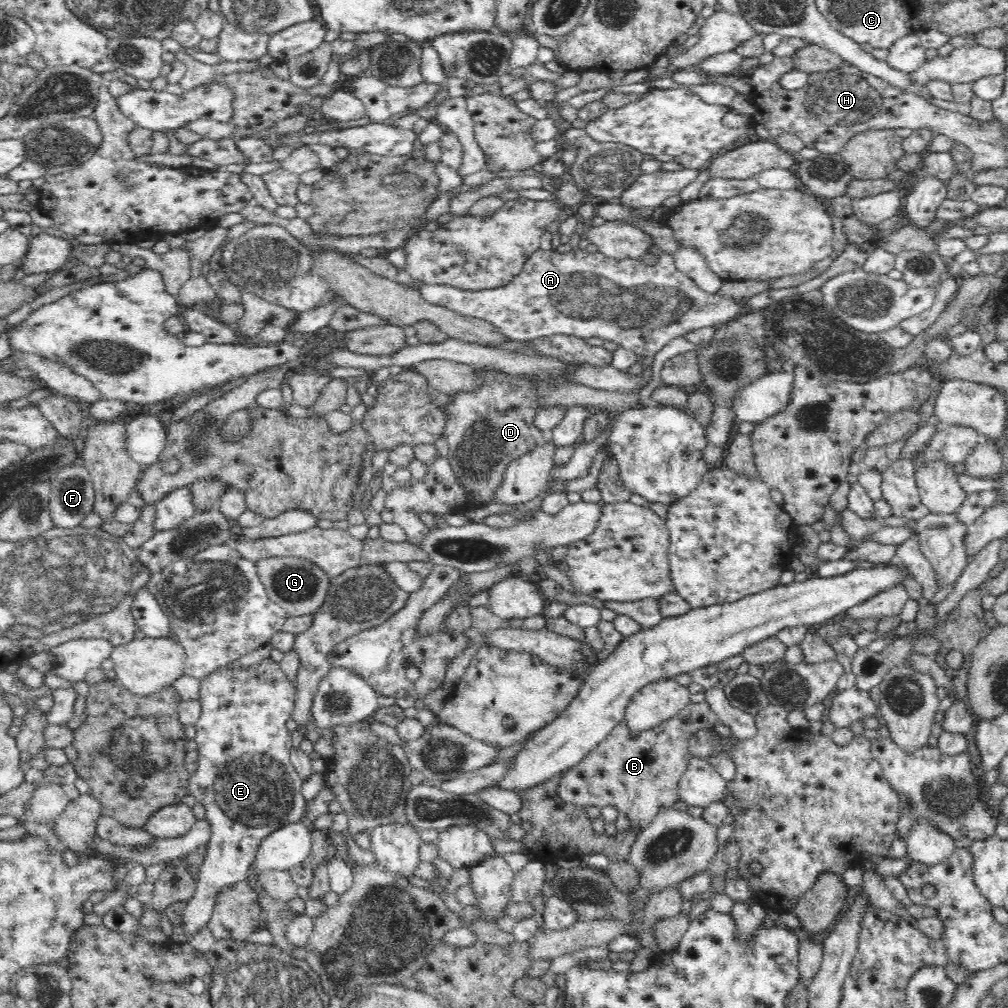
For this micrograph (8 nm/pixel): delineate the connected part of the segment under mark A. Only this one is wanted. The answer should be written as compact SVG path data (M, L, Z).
M655 247L649 253L656 257L658 262L655 265L646 266L643 258L616 261L599 251L589 254L580 248L564 254L552 249L539 249L526 260L522 270L501 287L466 290L454 285L427 284L421 292L432 304L449 308L458 315L486 320L498 326L510 340L533 341L560 334L585 340L597 336L602 340L616 342L623 349L644 358L655 356L678 336L702 328L721 326L742 315L739 300L704 292L688 275L675 267L673 255Z

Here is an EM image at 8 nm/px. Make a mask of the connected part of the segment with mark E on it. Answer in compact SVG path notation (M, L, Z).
M270 658L247 670L232 671L226 666L201 681L199 704L202 714L195 725L198 762L197 769L189 778L189 794L204 806L212 836L199 866L194 894L184 908L182 923L190 941L196 931L211 919L218 894L232 884L247 880L260 843L279 828L300 822L304 814L307 801L301 794L303 780L294 770L288 754L291 734L286 728L295 710L296 691L296 686L280 671L280 665L272 663Z

